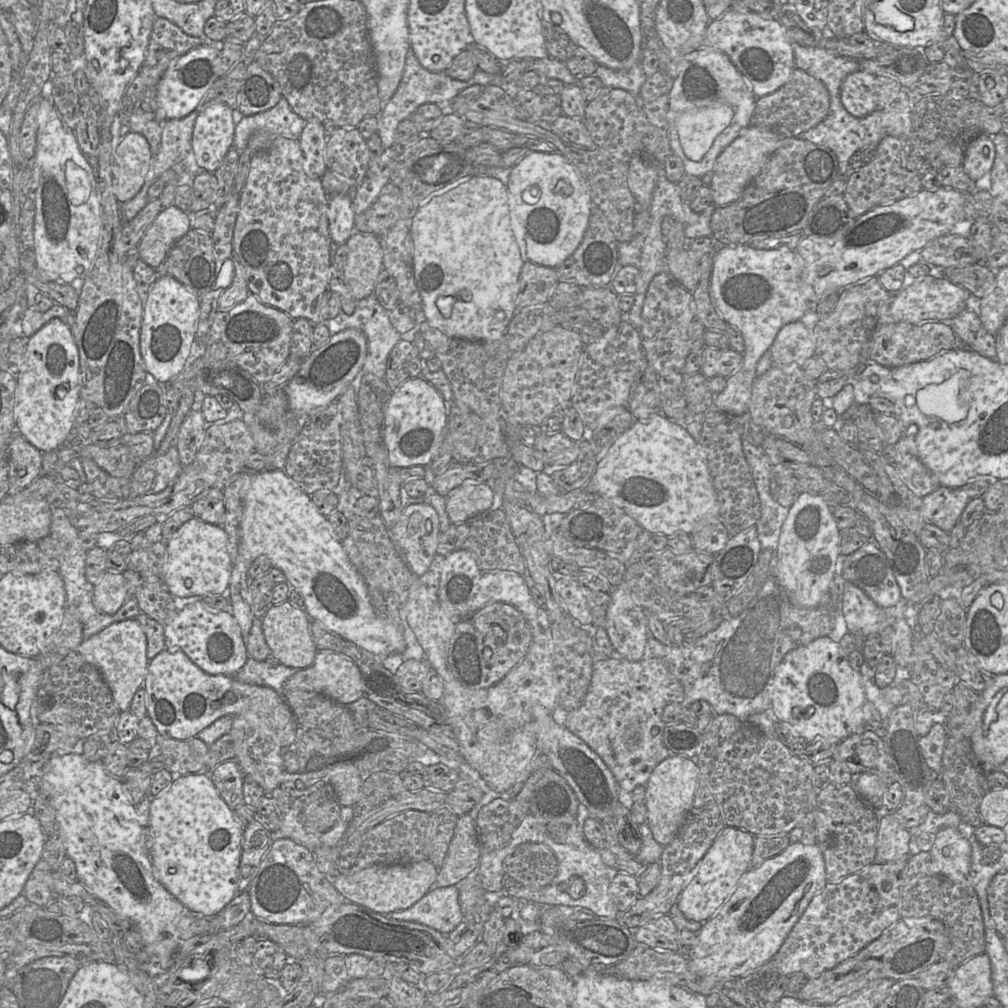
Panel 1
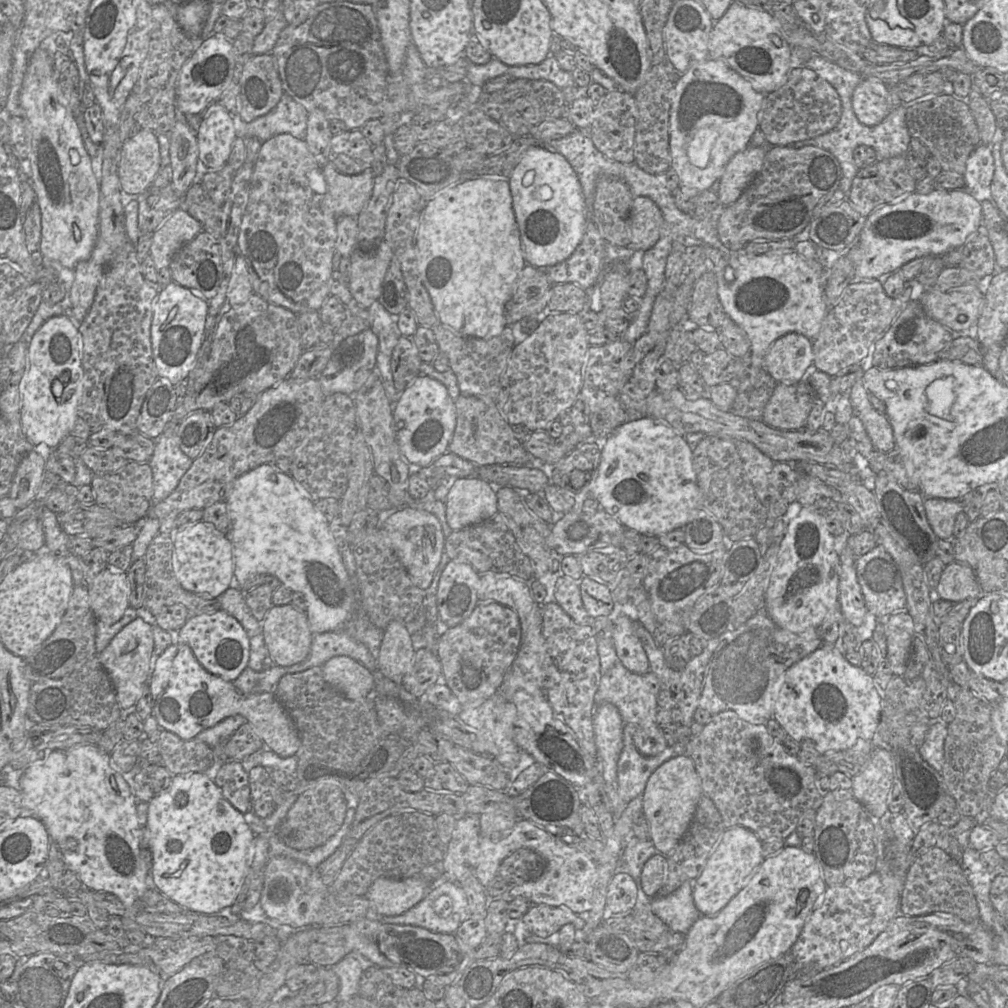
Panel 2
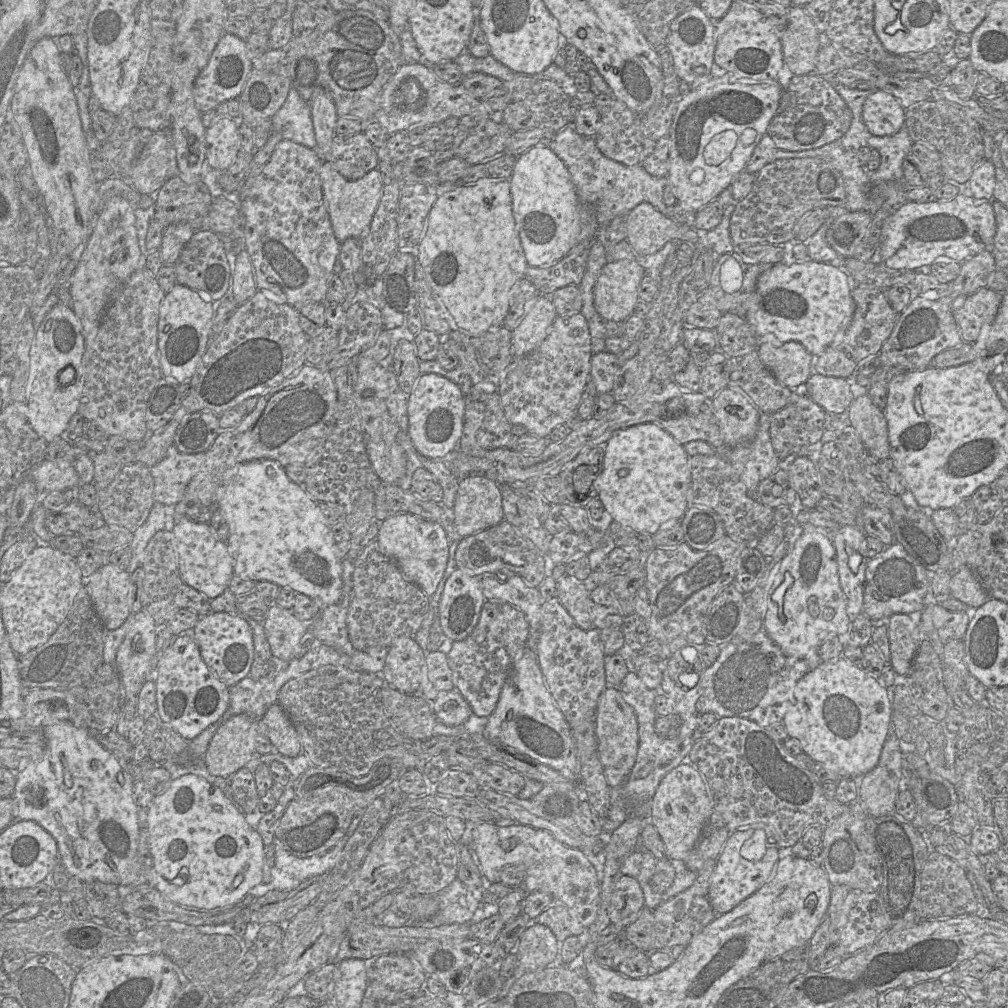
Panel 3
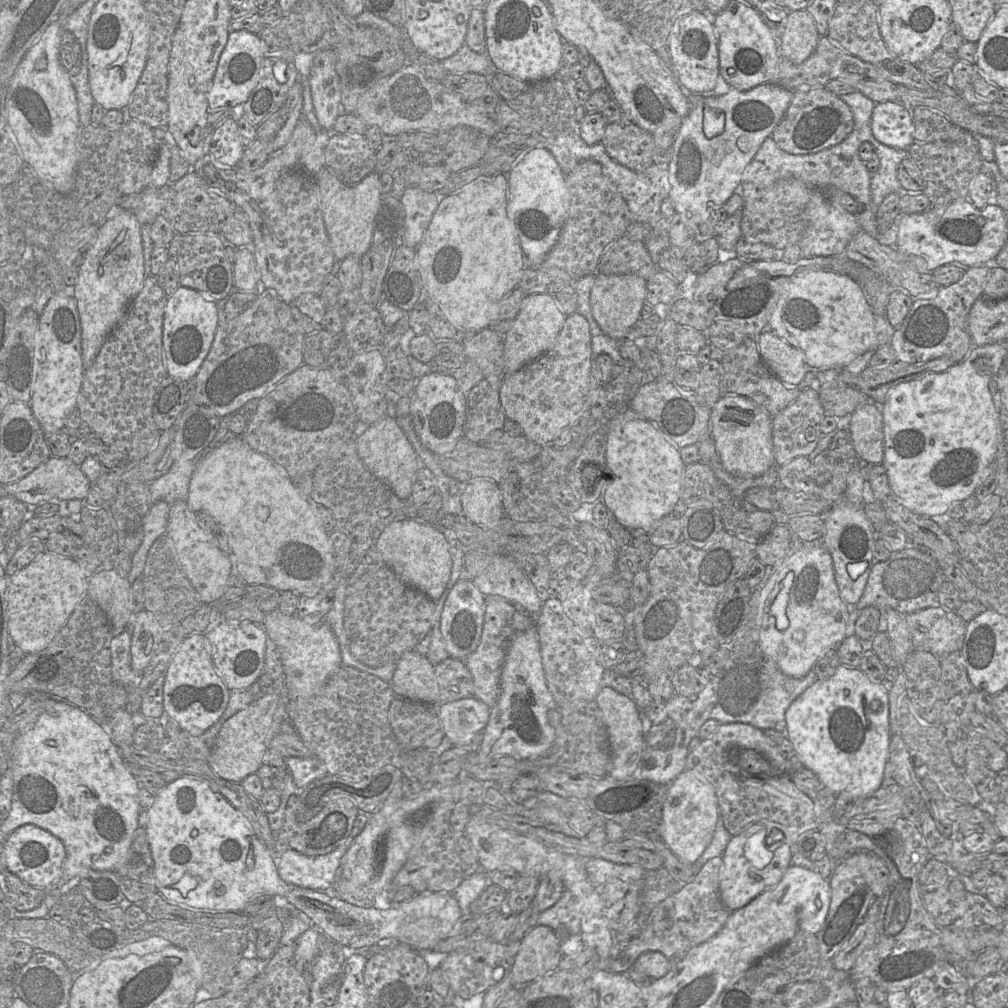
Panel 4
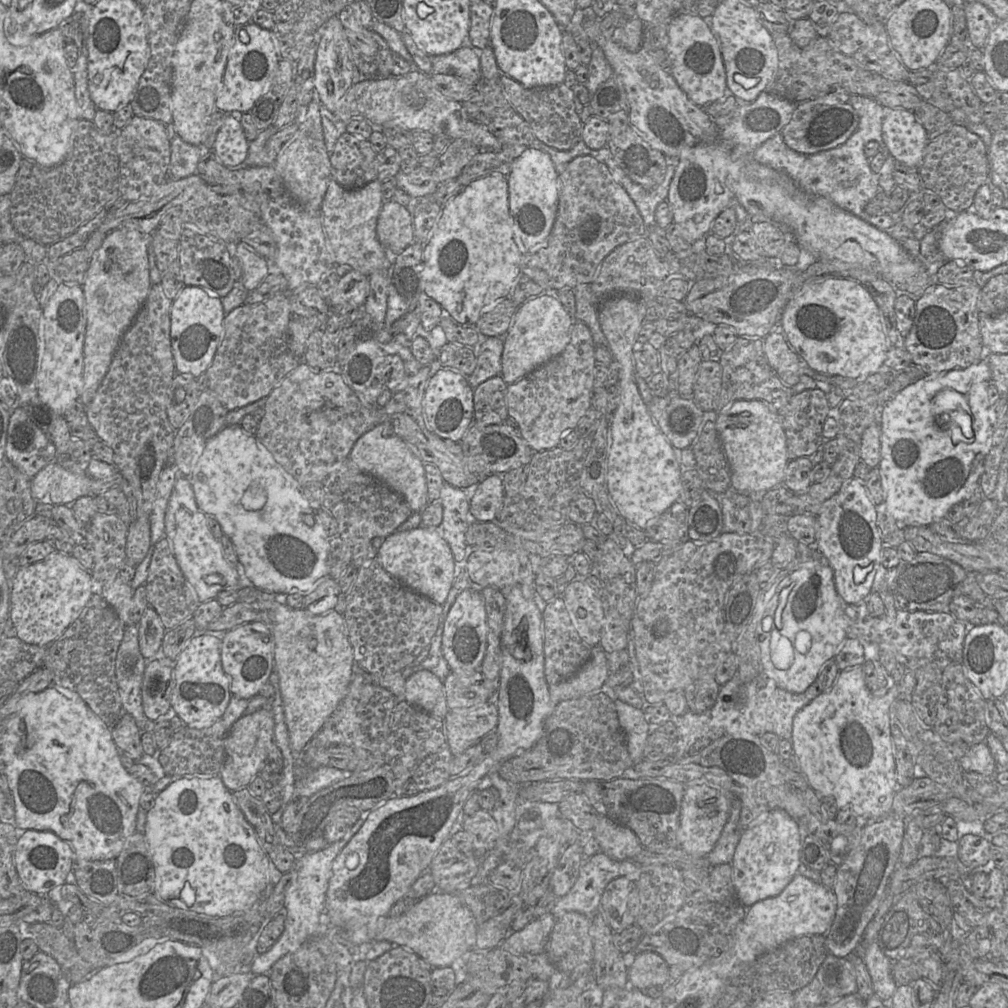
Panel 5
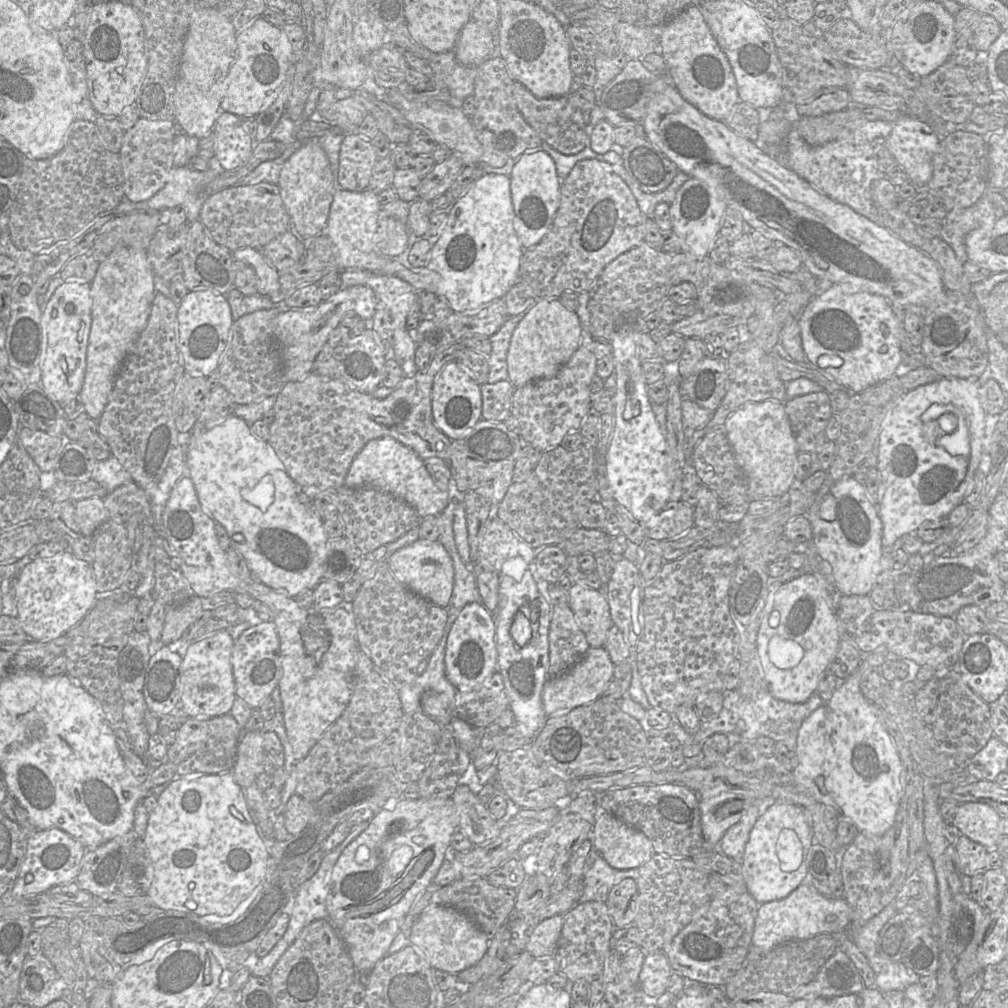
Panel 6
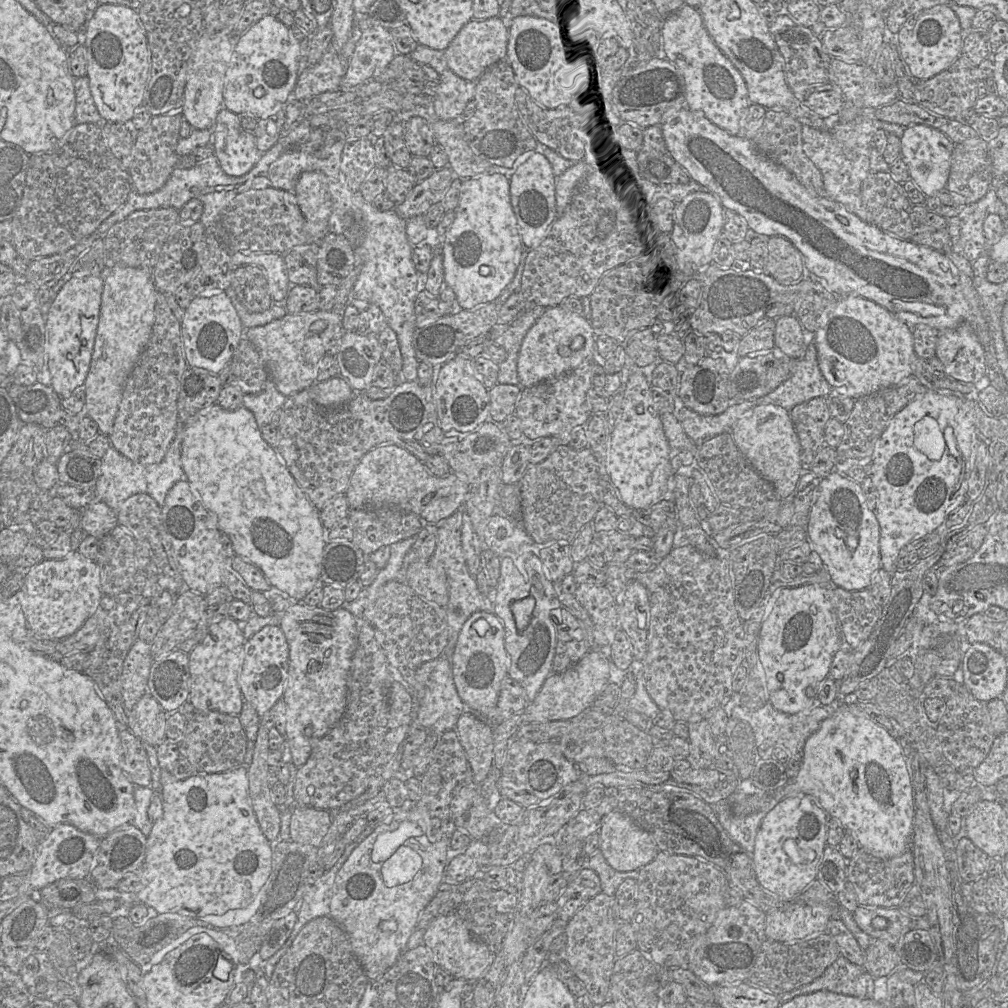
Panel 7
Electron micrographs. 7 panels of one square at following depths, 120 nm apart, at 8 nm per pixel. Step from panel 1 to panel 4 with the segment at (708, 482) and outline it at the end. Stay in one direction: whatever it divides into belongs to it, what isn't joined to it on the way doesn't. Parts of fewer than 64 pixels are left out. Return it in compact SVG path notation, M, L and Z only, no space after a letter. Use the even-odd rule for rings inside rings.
M626 408L606 425L606 461L610 481L603 502L627 529L641 528L651 534L660 521L681 502L684 464L680 449L655 423Z

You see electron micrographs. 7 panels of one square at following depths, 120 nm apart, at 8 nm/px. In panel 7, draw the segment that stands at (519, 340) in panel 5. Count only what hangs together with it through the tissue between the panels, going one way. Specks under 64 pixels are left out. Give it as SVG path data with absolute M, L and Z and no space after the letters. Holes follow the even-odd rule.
M561 305L547 308L521 343L517 359L519 385L532 387L551 382L594 361L595 340L591 324L582 314L572 313Z

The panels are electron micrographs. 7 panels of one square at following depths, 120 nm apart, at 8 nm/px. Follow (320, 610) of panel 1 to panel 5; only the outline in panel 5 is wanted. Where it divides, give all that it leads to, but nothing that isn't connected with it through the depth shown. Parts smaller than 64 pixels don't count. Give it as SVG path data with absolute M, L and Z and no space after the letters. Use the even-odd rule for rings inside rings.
M225 425L216 435L211 437L199 457L191 475L189 476L198 508L205 515L214 516L220 523L224 535L228 536L234 546L237 558L244 567L246 577L261 590L276 594L301 594L312 592L317 585L329 577L328 559L331 538L325 532L317 511L311 508L302 493L300 484L279 464L267 448L255 437L243 430L240 425Z

